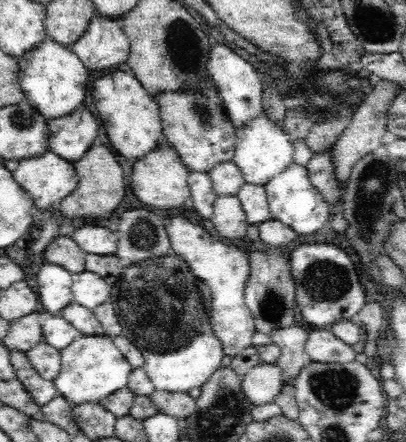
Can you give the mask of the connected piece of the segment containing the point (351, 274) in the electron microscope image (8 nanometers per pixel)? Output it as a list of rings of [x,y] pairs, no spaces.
[[[327,243],[303,245],[290,249],[290,276],[295,282],[295,301],[305,322],[326,329],[341,319],[353,319],[366,303],[365,289],[349,255]]]

